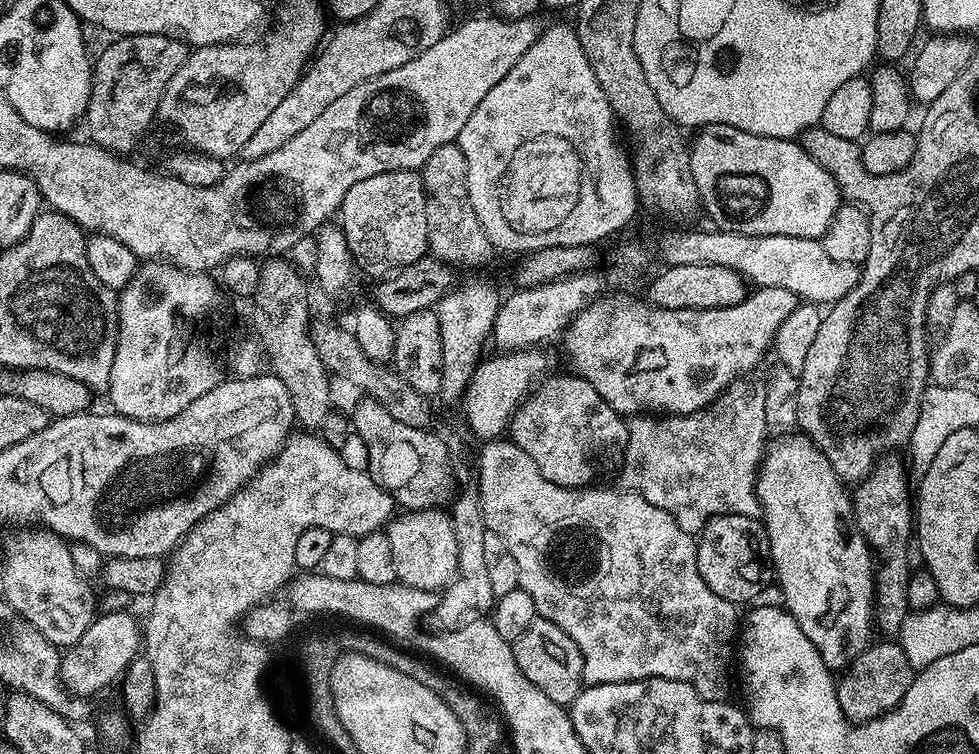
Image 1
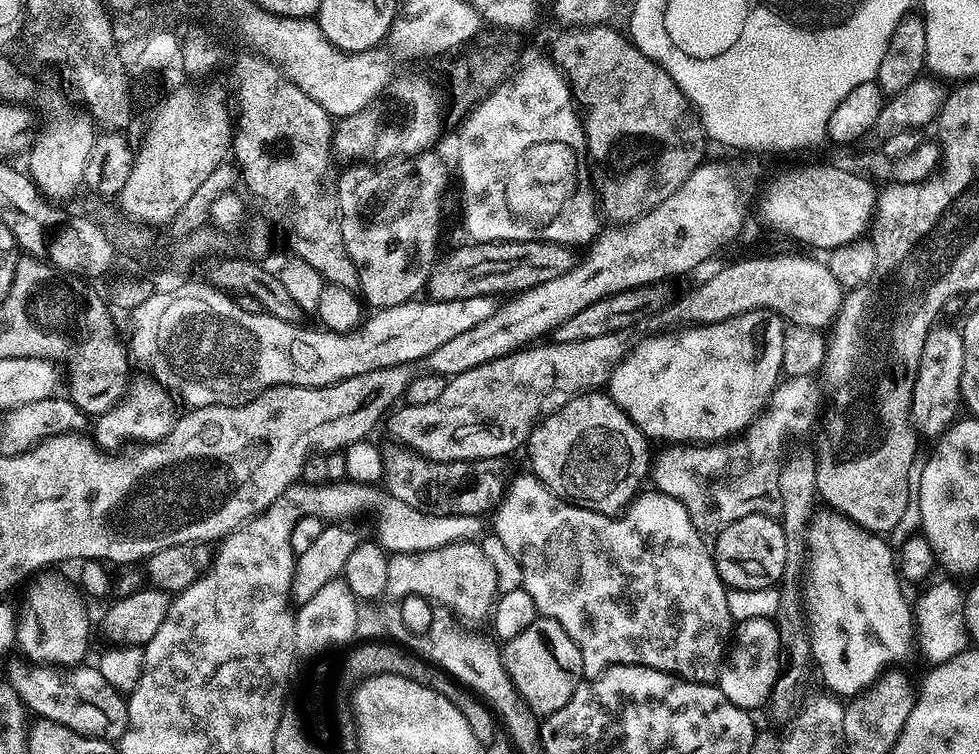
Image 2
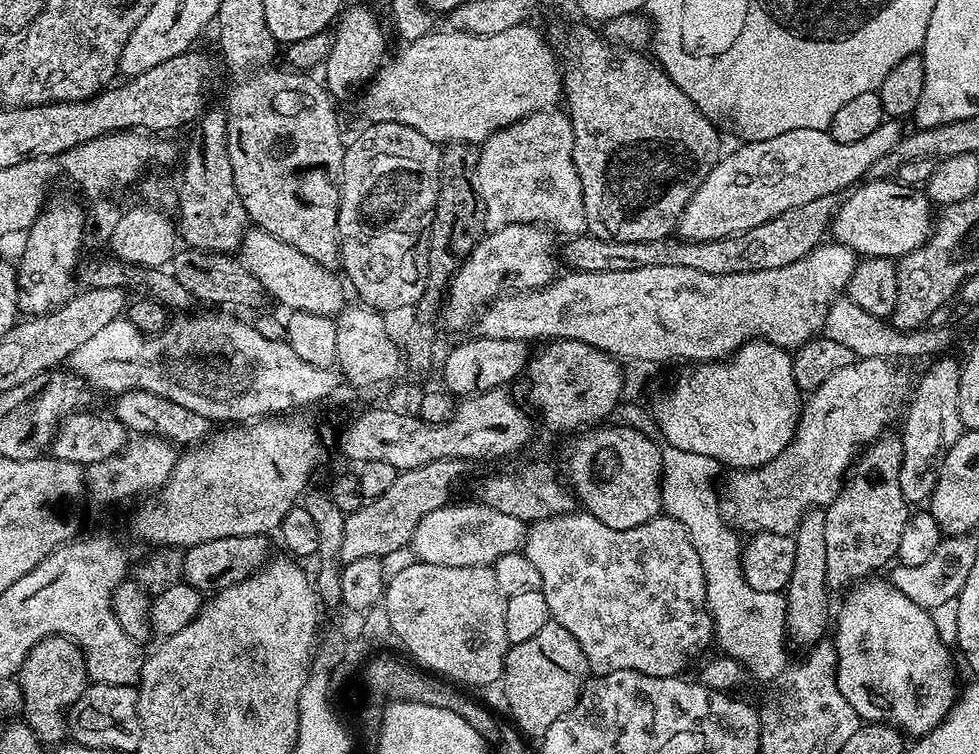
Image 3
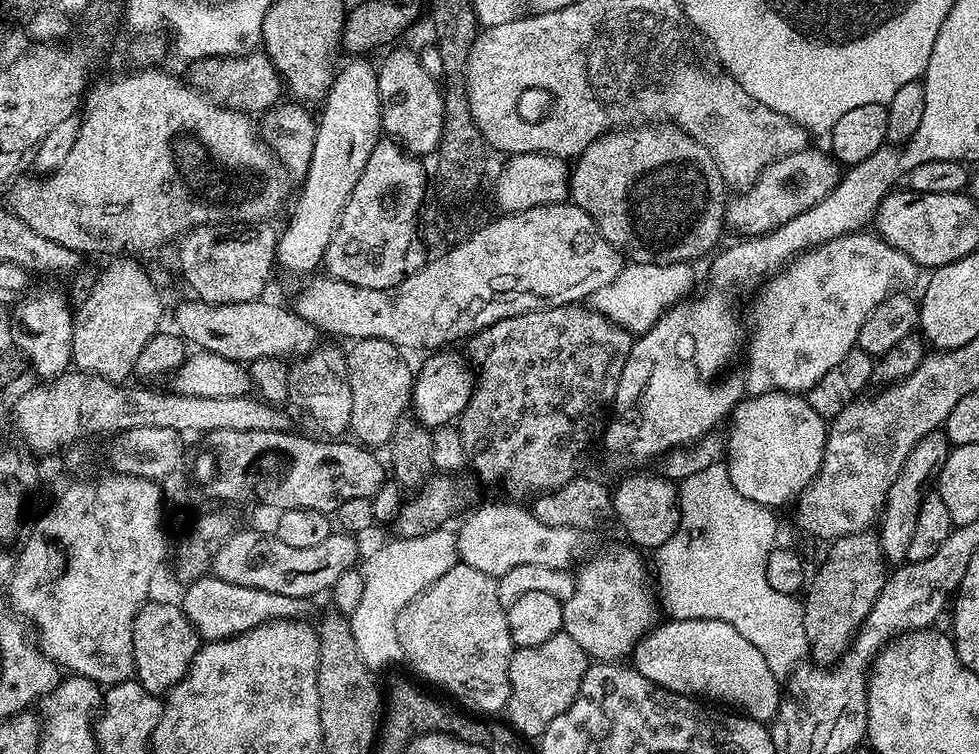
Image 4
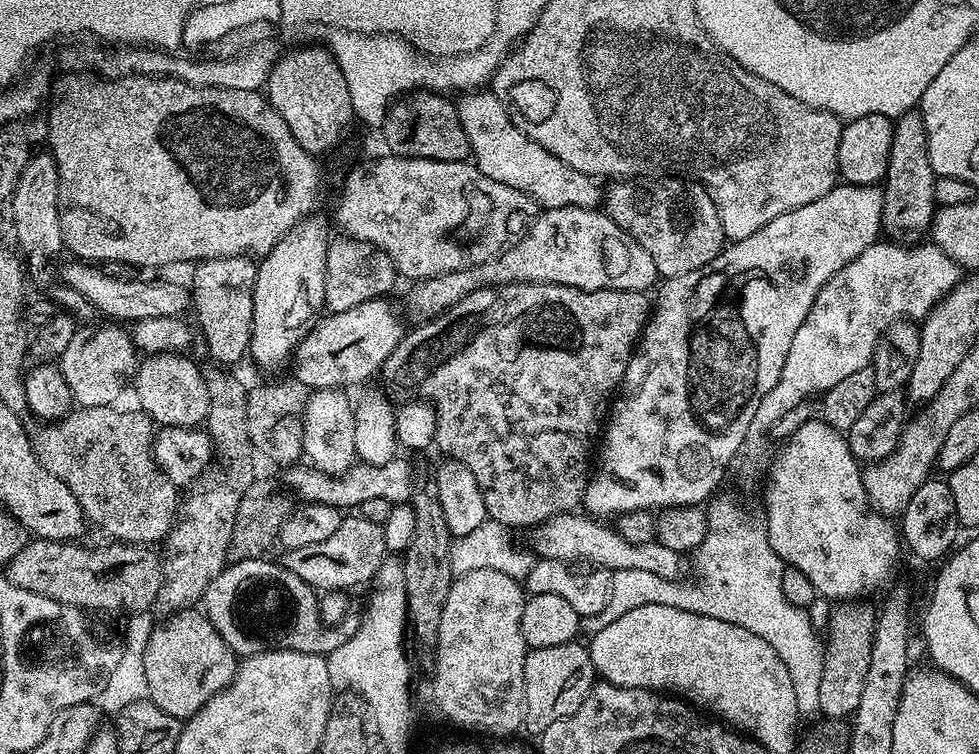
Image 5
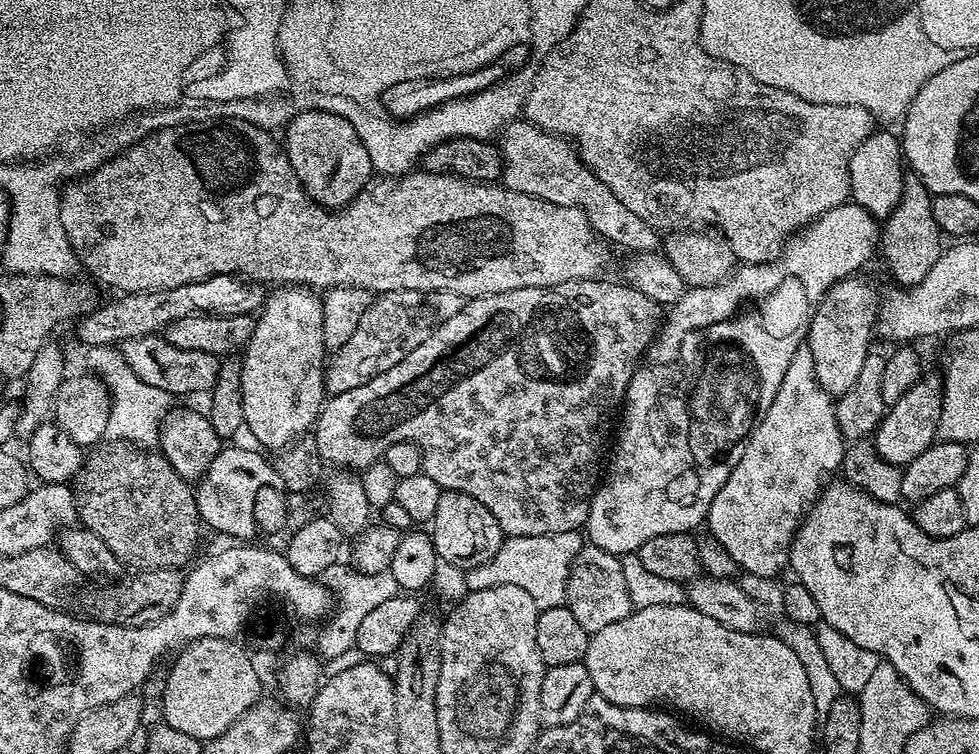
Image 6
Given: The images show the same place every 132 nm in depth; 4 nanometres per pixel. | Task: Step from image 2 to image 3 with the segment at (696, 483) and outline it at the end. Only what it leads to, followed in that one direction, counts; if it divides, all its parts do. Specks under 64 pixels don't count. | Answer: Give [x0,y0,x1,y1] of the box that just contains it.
[722,357,914,536]

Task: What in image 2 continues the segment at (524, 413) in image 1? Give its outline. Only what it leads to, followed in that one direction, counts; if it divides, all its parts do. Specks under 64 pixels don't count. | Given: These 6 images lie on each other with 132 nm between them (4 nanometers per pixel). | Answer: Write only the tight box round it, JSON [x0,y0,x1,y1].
[526,390,650,516]

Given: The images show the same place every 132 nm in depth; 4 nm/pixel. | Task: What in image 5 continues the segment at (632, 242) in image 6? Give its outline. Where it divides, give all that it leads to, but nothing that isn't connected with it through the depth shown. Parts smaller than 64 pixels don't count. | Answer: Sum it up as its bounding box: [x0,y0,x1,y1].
[455,90,604,209]

